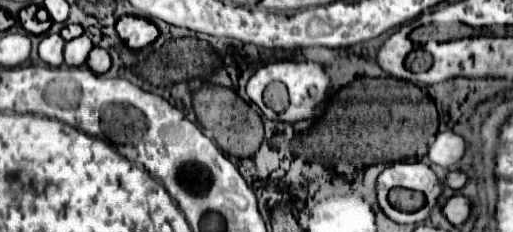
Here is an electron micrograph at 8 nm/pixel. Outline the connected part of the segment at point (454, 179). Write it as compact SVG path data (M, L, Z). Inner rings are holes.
M453 171L453 173L447 173L447 179L445 179L445 187L457 191L465 185L465 175L461 171Z

